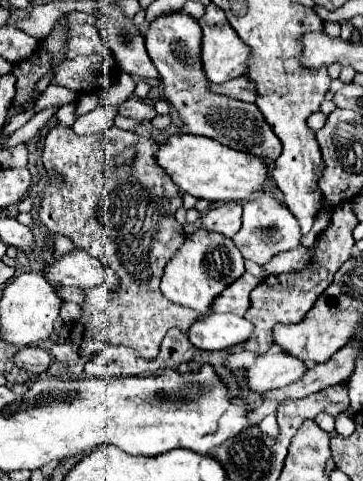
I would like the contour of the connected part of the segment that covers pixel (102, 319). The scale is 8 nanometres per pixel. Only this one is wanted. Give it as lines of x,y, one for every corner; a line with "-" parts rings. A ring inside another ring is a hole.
60,123
50,129
44,141
44,153
42,153
44,167
50,173
50,177
54,173
64,175
64,181
54,183
52,179
48,179
46,193
38,211
40,221
50,229
50,233
66,235
74,243
74,247
88,251
92,257
102,261
104,267
114,269
120,277
120,287
114,293
106,291
104,287
84,289
86,303
82,305
80,319
70,331
68,343
54,345
50,349
56,361
64,361
70,365
68,375
74,377
82,375
88,357
92,357
92,353
98,353
108,345
128,345
140,351
142,357
154,359
158,355
160,343
168,329
176,327
188,333
190,325
198,319
198,313
170,303
160,291
160,279
164,275
164,269
170,263
170,259
176,255
176,251
182,247
184,229
174,219
174,213
182,207
182,191
170,177
166,181
166,171
156,161
158,147
160,143
154,141
152,137
144,137
134,131
124,131
118,127
110,127
96,135
76,135
72,127
64,127
-
128,147
134,147
136,155
132,161
120,163
118,155
122,155
122,151

